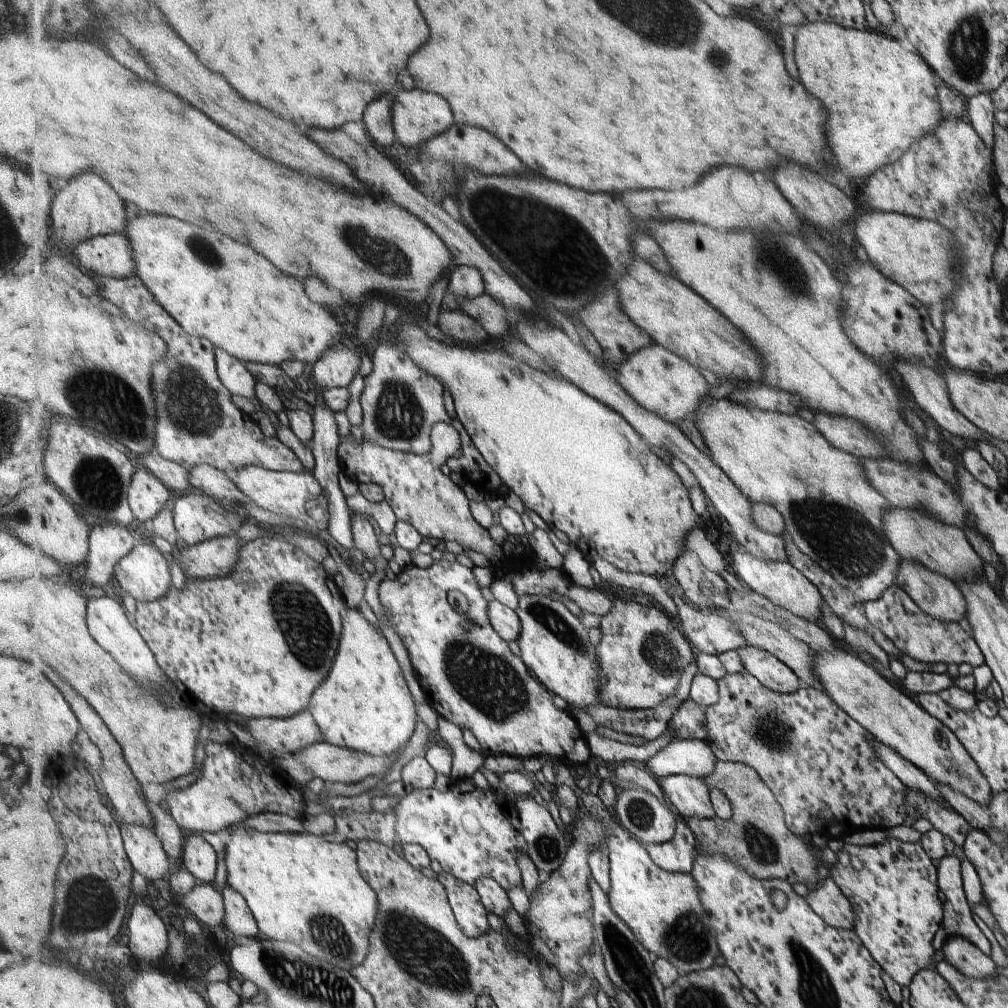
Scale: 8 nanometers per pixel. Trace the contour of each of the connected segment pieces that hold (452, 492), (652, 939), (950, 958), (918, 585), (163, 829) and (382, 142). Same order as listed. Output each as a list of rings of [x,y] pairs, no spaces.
[[[437,422],[431,428],[432,451],[429,455],[418,455],[391,450],[362,436],[357,440],[349,436],[340,442],[338,455],[340,466],[347,477],[361,483],[377,483],[383,487],[385,502],[393,511],[396,521],[407,521],[427,538],[454,540],[463,549],[471,549],[486,555],[490,564],[499,568],[505,562],[505,552],[499,546],[500,540],[491,528],[483,528],[471,514],[471,501],[467,494],[449,477],[443,476],[441,464],[449,459],[459,458],[464,453],[464,442],[460,430],[453,423]]]
[[[566,764],[559,767],[558,785],[567,783],[571,785],[573,790],[577,790],[579,798],[581,798],[582,809],[589,814],[601,819],[608,828],[608,840],[606,841],[605,851],[609,856],[611,865],[611,890],[609,892],[612,909],[621,917],[631,930],[637,935],[637,938],[644,944],[653,957],[664,958],[671,961],[681,972],[681,974],[691,974],[694,972],[704,971],[715,967],[715,962],[719,956],[723,956],[719,942],[719,933],[712,925],[707,914],[704,912],[704,904],[702,903],[699,886],[690,873],[671,872],[660,867],[658,863],[653,862],[650,852],[647,852],[647,846],[640,843],[634,835],[632,835],[620,823],[616,824],[609,816],[609,810],[599,795],[587,794],[577,787],[575,784],[575,776],[571,774],[571,770]]]
[[[948,936],[942,944],[943,960],[947,961],[970,979],[986,979],[997,974],[995,965],[989,955],[983,954],[967,939]]]
[[[903,560],[901,569],[898,570],[896,585],[901,587],[912,598],[913,602],[928,615],[941,622],[956,622],[962,624],[966,616],[966,599],[958,585],[943,575],[930,571],[927,567],[915,561]]]
[[[147,800],[150,811],[154,815],[153,830],[161,839],[167,854],[171,858],[179,858],[182,856],[186,833],[174,819],[173,816],[167,816],[167,812],[158,804],[153,804]]]
[[[391,92],[387,96],[379,98],[377,102],[373,102],[367,108],[364,120],[361,122],[368,128],[375,144],[385,148],[389,148],[389,146],[393,146],[395,142],[398,142],[398,136],[394,129],[394,104],[397,96],[398,94]]]

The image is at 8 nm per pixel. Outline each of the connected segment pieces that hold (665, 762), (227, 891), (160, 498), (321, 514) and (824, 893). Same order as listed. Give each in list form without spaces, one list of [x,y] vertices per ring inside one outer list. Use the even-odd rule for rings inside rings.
[[[699,739],[673,740],[645,762],[658,778],[671,775],[691,775],[700,779],[716,772],[717,755],[711,745]]]
[[[228,883],[221,891],[226,906],[223,928],[238,936],[242,941],[260,937],[258,922],[243,894]]]
[[[149,469],[137,471],[129,490],[134,515],[143,523],[154,519],[167,506],[172,493],[162,479]]]
[[[248,466],[232,475],[237,486],[246,494],[250,502],[275,514],[295,518],[303,523],[308,531],[330,528],[330,507],[324,488],[313,471],[272,471],[265,467]]]
[[[825,878],[809,895],[807,900],[813,910],[826,923],[838,929],[851,930],[855,926],[856,912],[847,895],[839,888],[837,881]]]

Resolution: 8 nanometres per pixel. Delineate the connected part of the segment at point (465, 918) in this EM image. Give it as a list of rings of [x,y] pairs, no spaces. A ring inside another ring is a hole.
[[[444,870],[437,878],[444,884],[455,920],[467,936],[478,937],[491,929],[487,920],[489,911],[483,904],[479,891],[472,884],[463,882]]]

